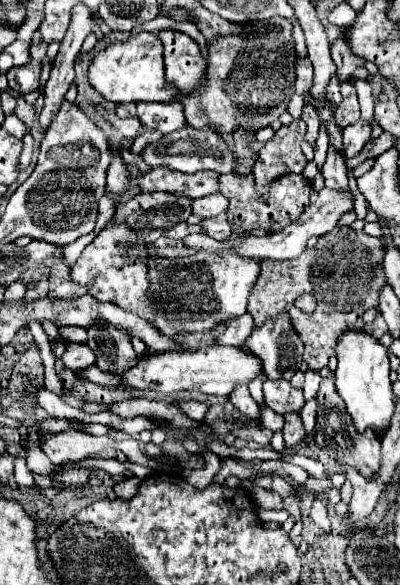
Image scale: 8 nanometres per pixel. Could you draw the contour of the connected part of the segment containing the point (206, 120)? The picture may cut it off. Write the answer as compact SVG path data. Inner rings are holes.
M273 16L269 20L245 22L241 34L227 34L207 42L207 76L205 80L187 96L179 96L177 102L185 108L185 120L193 128L211 128L223 136L229 148L237 154L237 174L249 174L257 160L257 154L247 148L253 142L257 128L265 128L271 120L277 120L285 108L295 88L295 42L293 42L293 24L287 18Z

